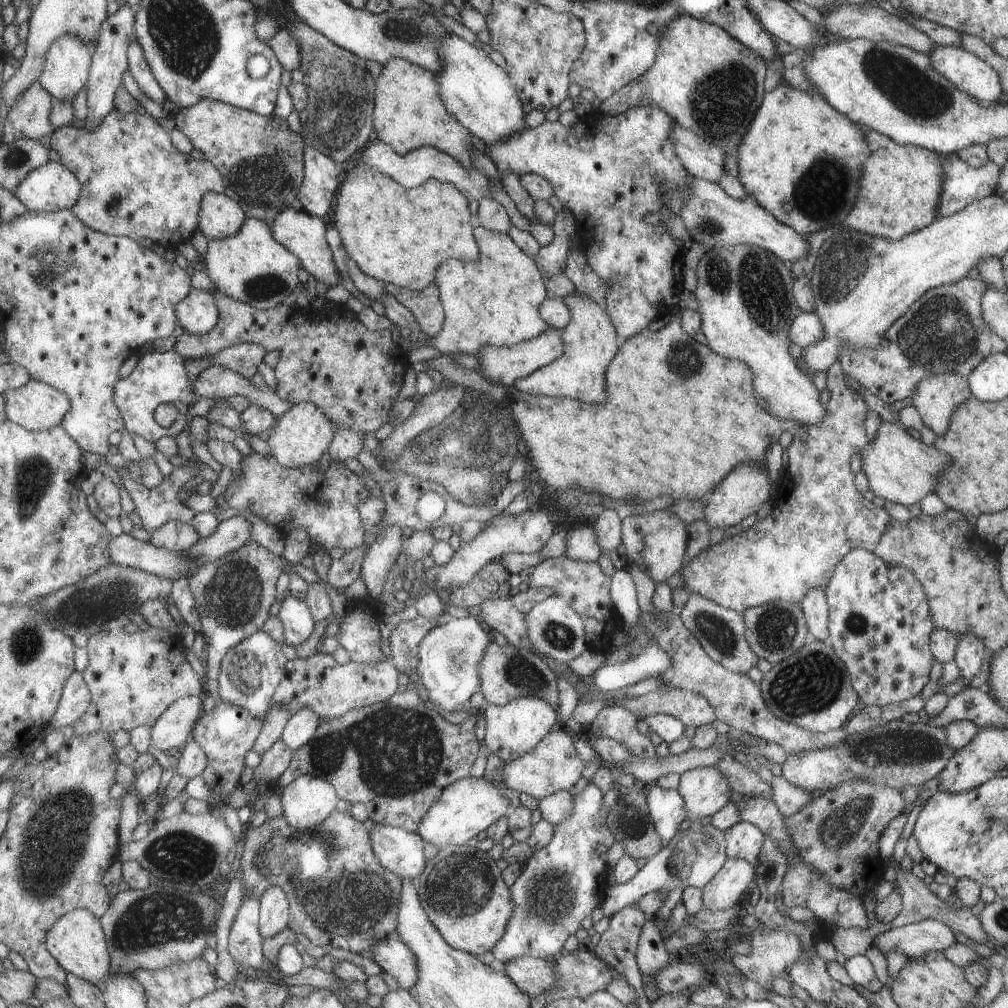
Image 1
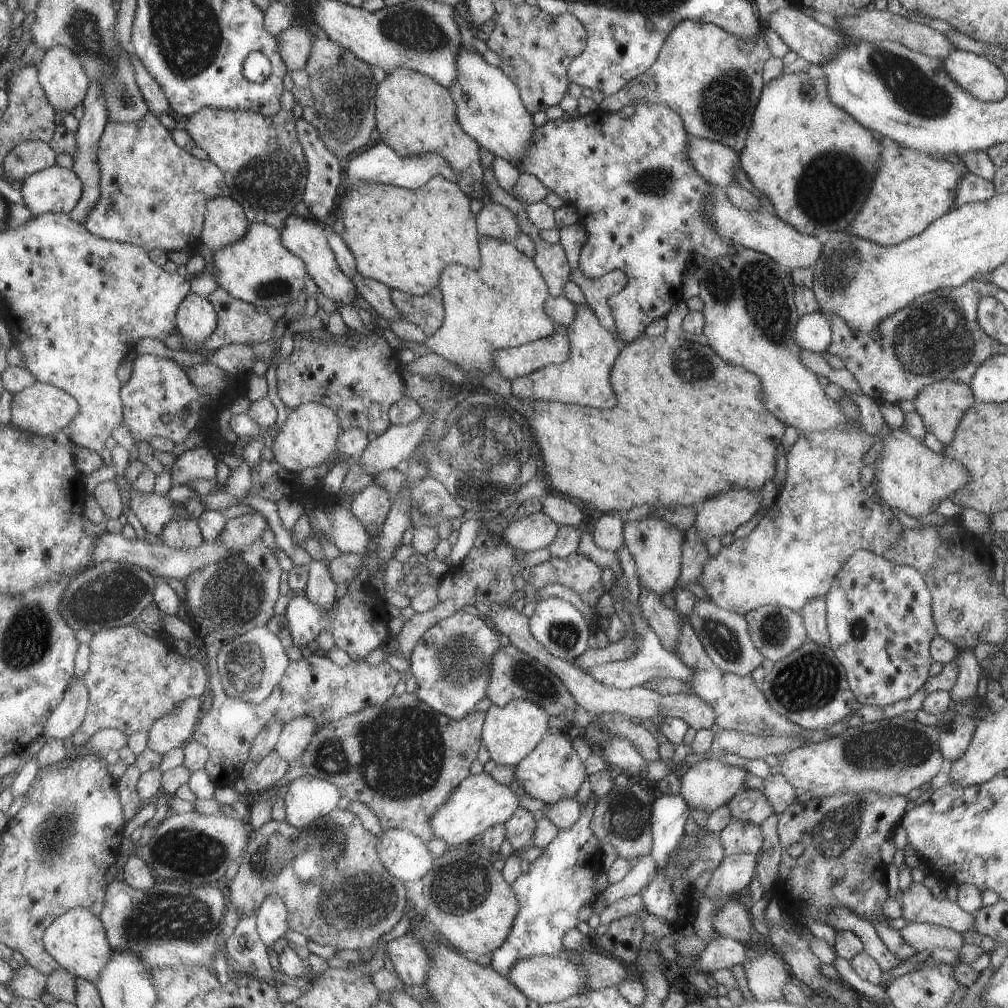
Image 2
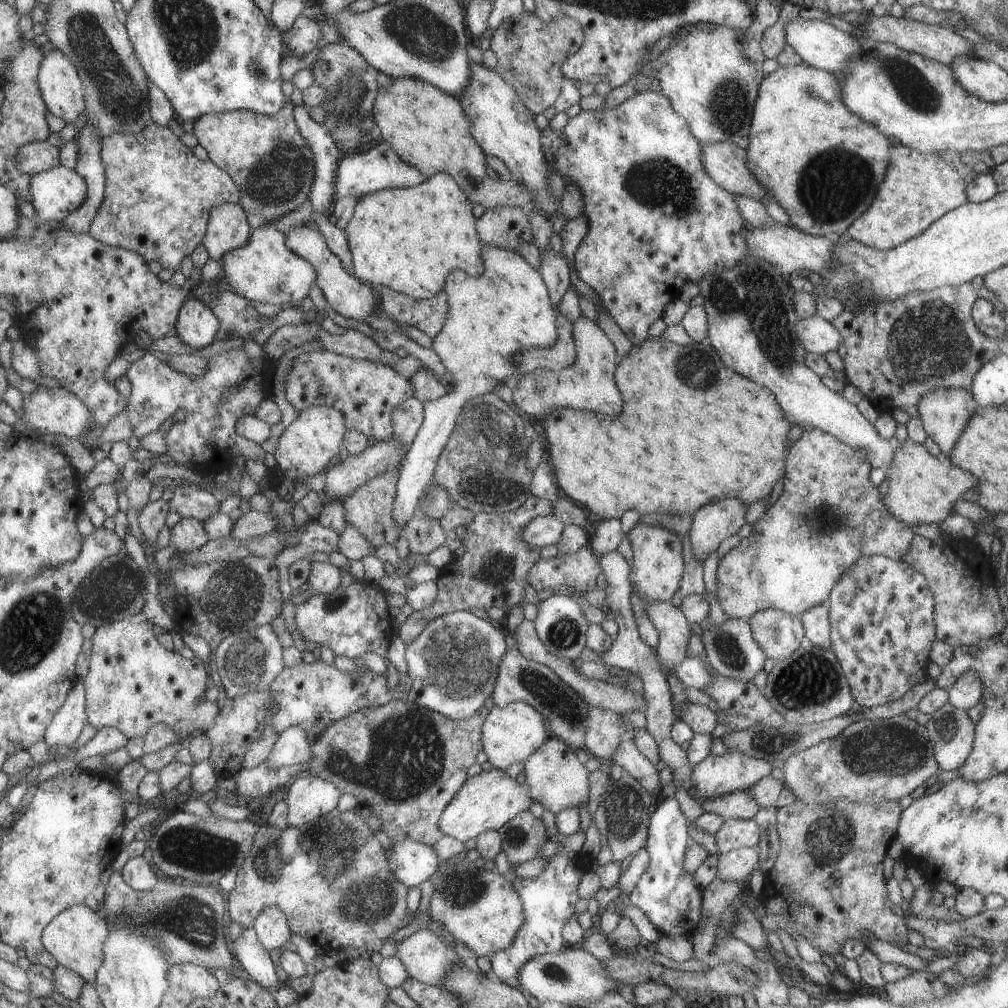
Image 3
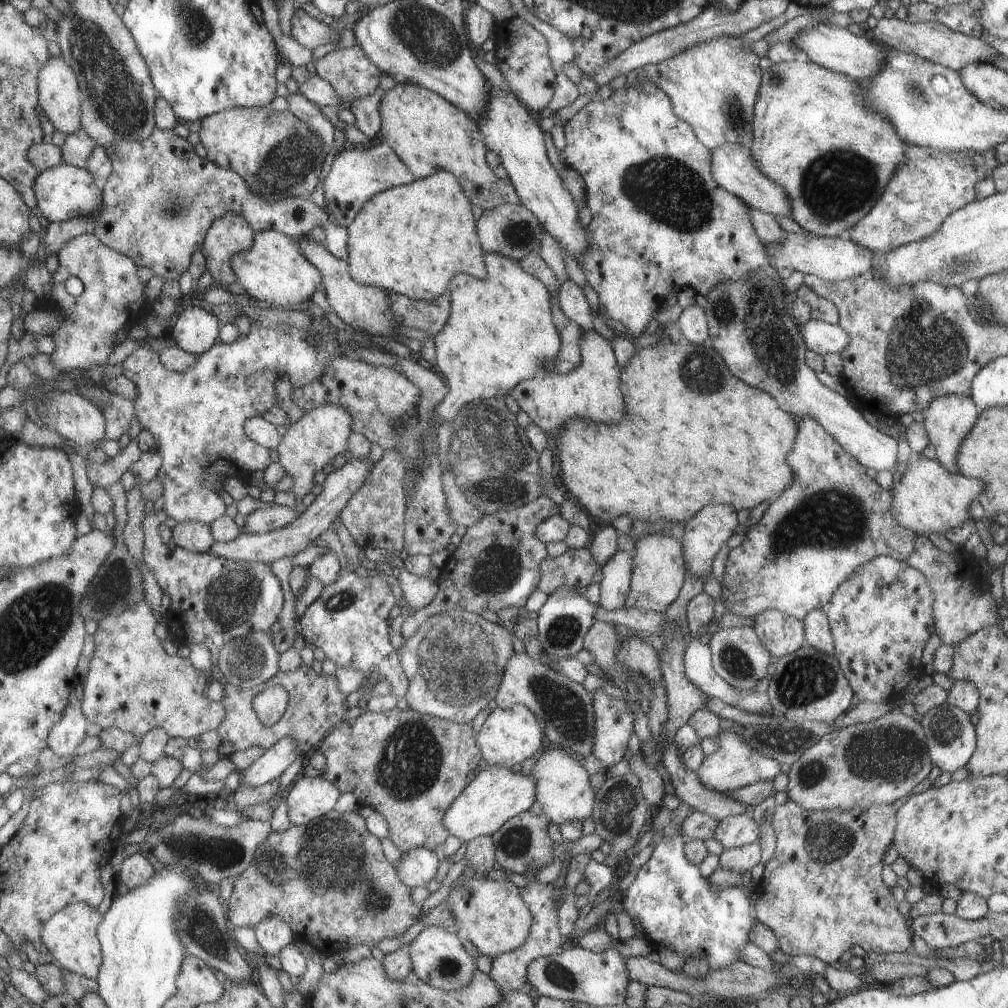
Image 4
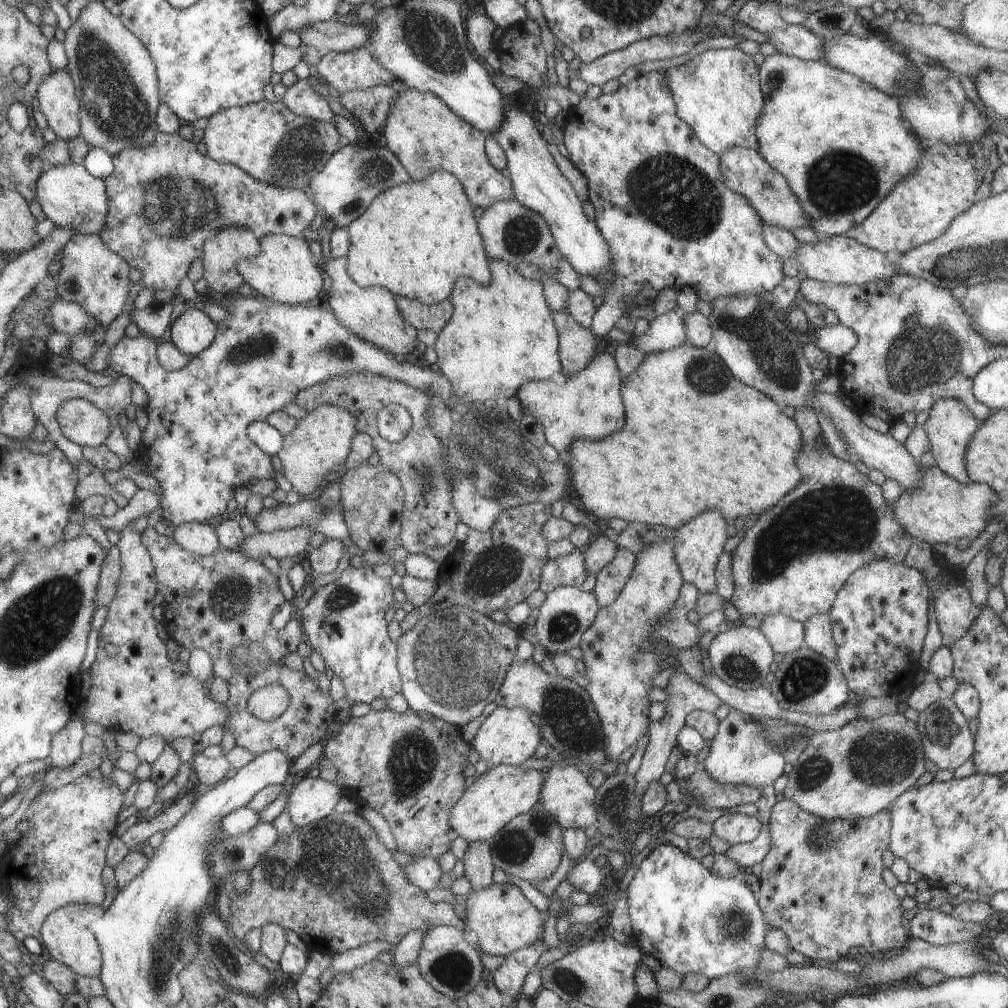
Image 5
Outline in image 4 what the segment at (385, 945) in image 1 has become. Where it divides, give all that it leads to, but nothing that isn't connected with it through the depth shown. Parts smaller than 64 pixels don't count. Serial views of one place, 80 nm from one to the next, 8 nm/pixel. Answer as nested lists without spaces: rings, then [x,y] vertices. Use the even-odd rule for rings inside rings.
[[[424,927],[408,944],[408,957],[410,958],[411,971],[424,983],[444,990],[444,992],[458,992],[466,986],[473,974],[475,964],[465,953],[462,941],[457,939],[456,933],[437,927]]]

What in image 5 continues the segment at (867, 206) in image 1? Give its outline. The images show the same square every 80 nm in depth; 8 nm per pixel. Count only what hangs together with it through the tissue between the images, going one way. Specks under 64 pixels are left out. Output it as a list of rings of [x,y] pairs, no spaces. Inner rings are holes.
[[[989,133],[977,143],[969,145],[964,143],[948,145],[941,141],[933,141],[922,150],[918,165],[890,188],[890,192],[879,201],[878,205],[875,205],[873,212],[842,235],[866,247],[878,250],[880,253],[891,252],[891,250],[902,253],[923,243],[931,242],[949,226],[959,213],[969,209],[975,201],[981,201],[992,194],[990,184],[994,170],[1001,164],[997,144],[991,140]]]

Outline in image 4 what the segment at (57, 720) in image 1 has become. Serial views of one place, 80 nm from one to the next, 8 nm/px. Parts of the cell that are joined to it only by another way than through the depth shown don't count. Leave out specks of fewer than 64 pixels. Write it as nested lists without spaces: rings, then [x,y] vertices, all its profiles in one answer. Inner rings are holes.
[[[84,683],[70,696],[62,720],[51,729],[48,746],[59,756],[75,756],[74,750],[86,739],[89,721],[84,713]]]

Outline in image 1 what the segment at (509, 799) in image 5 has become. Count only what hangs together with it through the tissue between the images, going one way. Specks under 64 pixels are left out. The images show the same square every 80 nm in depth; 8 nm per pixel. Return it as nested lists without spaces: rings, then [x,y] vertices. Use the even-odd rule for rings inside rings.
[[[468,776],[453,781],[443,790],[438,800],[427,809],[416,833],[425,843],[429,842],[437,848],[465,845],[470,838],[485,830],[496,818],[508,814],[510,810],[509,800],[501,796],[489,781],[483,777]]]

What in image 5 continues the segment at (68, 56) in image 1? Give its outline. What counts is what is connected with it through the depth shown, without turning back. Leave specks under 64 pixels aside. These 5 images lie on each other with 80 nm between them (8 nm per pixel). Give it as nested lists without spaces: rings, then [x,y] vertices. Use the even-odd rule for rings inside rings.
[[[67,68],[51,71],[43,79],[42,86],[38,90],[39,107],[46,115],[50,128],[59,138],[66,141],[82,134],[82,118],[80,115],[82,100],[78,97],[77,92],[76,82]]]

